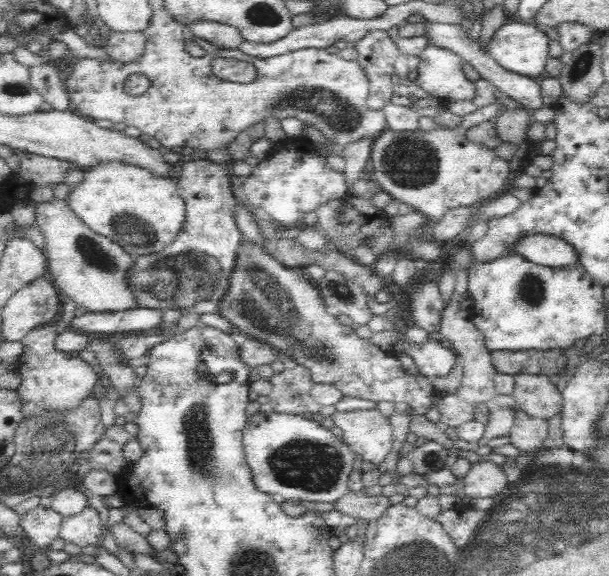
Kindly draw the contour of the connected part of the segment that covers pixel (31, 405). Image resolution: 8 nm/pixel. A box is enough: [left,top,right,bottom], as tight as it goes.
[17,320,100,418]

